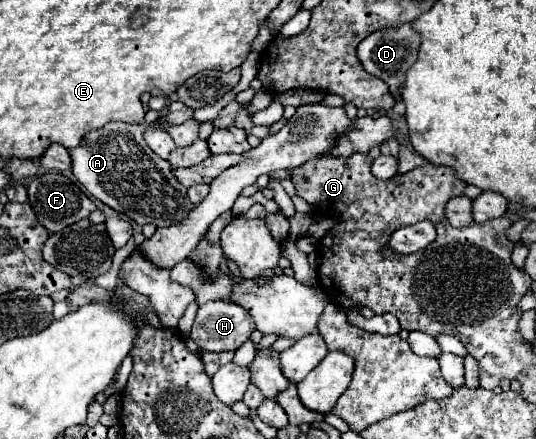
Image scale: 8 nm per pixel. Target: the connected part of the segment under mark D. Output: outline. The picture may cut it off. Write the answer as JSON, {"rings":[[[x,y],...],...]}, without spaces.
{"rings":[[[402,24],[396,28],[384,28],[384,30],[378,30],[376,34],[370,34],[368,38],[360,42],[358,58],[368,74],[378,76],[384,82],[388,82],[390,90],[396,90],[394,98],[400,98],[400,82],[404,80],[404,70],[408,70],[408,66],[412,66],[412,62],[416,60],[418,44],[420,44],[420,36],[412,30],[410,24]]]}

